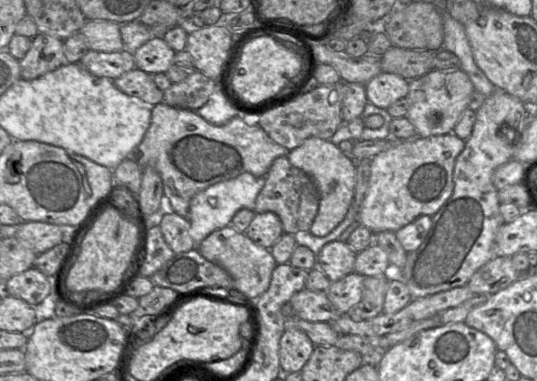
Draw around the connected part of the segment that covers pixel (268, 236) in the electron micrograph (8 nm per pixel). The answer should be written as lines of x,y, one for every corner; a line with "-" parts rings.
272,212
256,214
245,232
251,241
265,249
272,248
283,234
283,224

